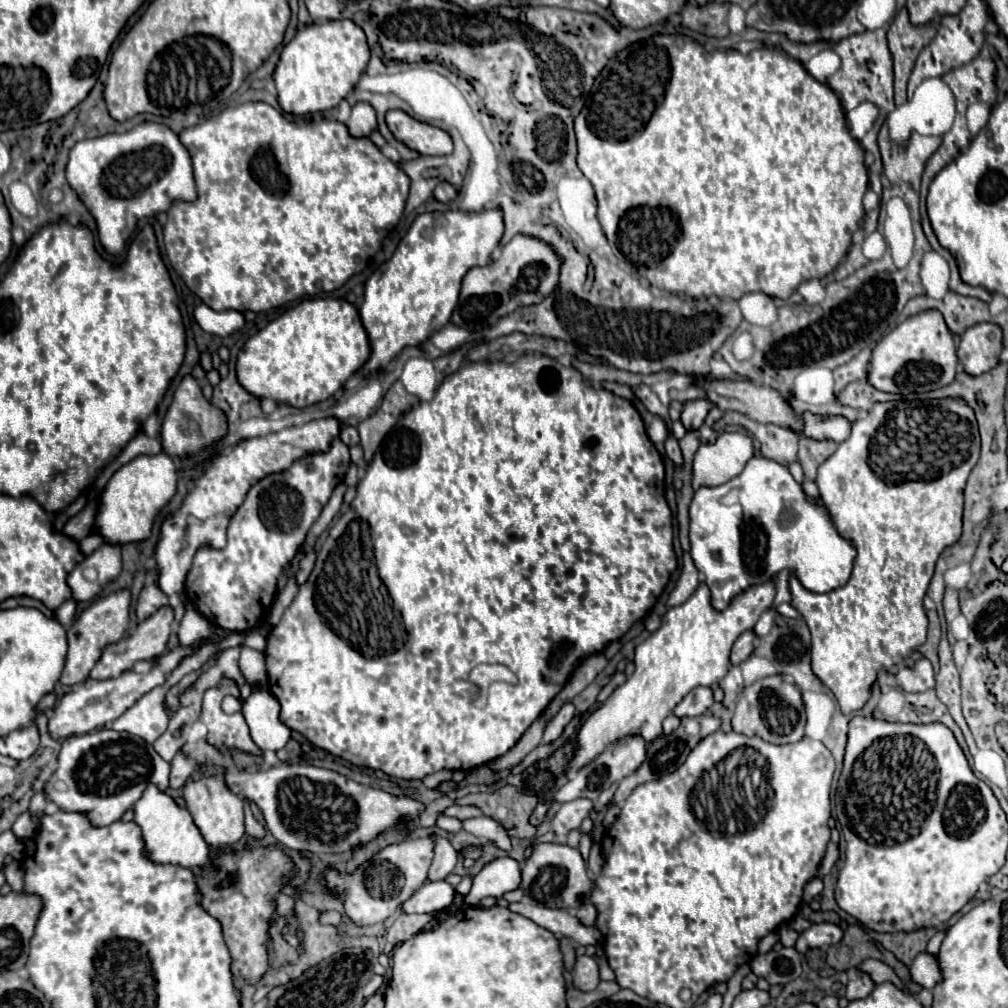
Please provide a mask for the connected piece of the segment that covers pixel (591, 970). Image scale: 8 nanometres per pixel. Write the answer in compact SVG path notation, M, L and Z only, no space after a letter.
M577 956L575 968L573 968L573 984L579 990L595 990L601 982L599 974L599 962L591 956Z

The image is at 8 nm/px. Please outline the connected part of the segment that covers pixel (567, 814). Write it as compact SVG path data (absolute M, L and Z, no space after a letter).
M573 800L561 804L559 812L551 820L551 830L557 834L557 838L565 838L573 828L581 826L581 822L589 816L591 808L593 808L591 800Z

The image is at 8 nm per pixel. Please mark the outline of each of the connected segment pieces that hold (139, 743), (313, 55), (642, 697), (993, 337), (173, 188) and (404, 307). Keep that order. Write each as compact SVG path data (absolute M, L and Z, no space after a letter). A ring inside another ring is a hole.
M95 730L85 736L71 736L63 742L59 766L45 784L45 792L61 810L85 812L95 826L107 826L119 820L123 812L143 796L149 782L167 790L169 774L171 764L143 738L129 732Z
M331 20L321 26L307 26L283 46L273 80L277 86L279 106L287 114L313 114L339 106L353 90L369 62L369 46L363 30L351 20Z
M701 582L699 588L695 590L695 594L683 602L681 606L673 606L667 610L667 614L663 616L661 628L655 630L641 646L637 646L635 650L635 672L631 678L627 678L627 682L619 688L615 688L615 692L583 722L579 734L577 734L577 748L573 758L569 760L567 772L575 772L583 766L587 766L591 760L595 760L607 746L611 746L615 740L621 740L625 736L631 734L639 734L645 742L651 742L653 738L657 738L663 732L663 720L673 712L673 708L697 686L711 686L715 682L719 682L727 670L729 670L729 652L733 642L745 632L751 630L757 622L757 618L769 610L773 606L773 596L775 596L775 586L773 582L769 584L761 584L761 586L753 586L749 590L745 590L741 596L737 596L737 600L733 600L733 604L723 610L717 612L713 610L711 602L709 602L709 588Z
M975 324L961 336L959 364L969 376L981 376L999 364L1001 348L1001 328L997 324Z
M145 122L125 134L105 134L77 142L65 170L69 186L93 214L97 238L111 256L121 256L137 222L167 212L173 202L195 202L197 188L189 152L165 124Z
M497 208L475 214L465 214L457 210L457 212L427 212L417 216L409 232L399 242L393 256L379 270L375 270L371 278L365 282L365 294L363 294L363 304L359 308L359 316L369 336L371 356L363 364L361 372L363 374L383 372L391 364L391 360L397 354L401 354L405 346L419 346L427 342L433 332L439 332L449 322L451 312L459 300L459 288L463 276L467 274L467 270L475 266L485 266L489 262L489 256L499 244L501 236L503 236L503 218Z

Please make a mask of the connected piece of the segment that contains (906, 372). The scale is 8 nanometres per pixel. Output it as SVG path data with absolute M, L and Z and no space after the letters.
M921 312L901 322L877 342L869 362L869 384L891 394L923 394L953 382L957 368L955 340L941 312Z

